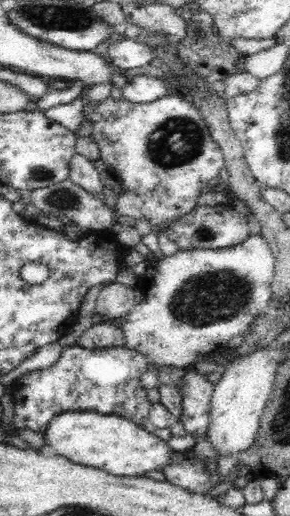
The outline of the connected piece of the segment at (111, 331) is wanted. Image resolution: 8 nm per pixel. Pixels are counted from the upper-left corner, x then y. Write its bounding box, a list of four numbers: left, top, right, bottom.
[75,321,126,349]

